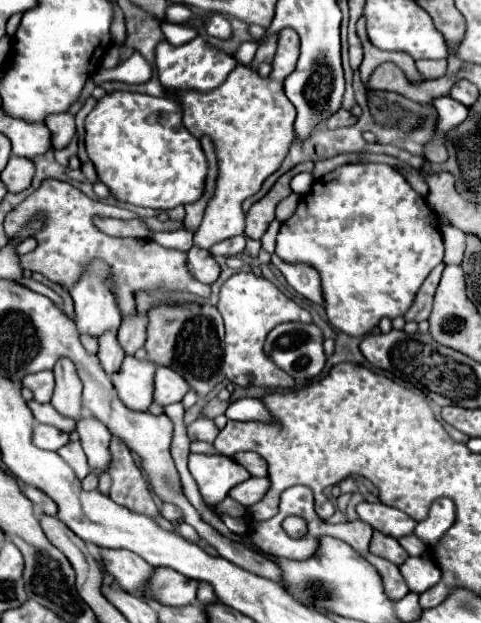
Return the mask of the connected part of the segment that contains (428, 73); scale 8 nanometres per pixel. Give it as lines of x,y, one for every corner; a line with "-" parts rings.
419,60
417,68
425,78
441,78
447,72
447,60

